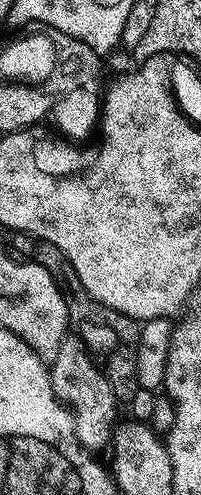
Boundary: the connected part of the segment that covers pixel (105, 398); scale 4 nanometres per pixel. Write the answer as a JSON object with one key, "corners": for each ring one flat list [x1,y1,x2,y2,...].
{"corners":[[67,334,63,342,59,342,59,354,51,362,49,377,57,399,73,413,73,425,82,446,90,450,98,450,97,448,103,447,104,444,106,447,110,443,111,431,115,426,113,415,117,412,119,401,114,396,104,371,80,336]]}

